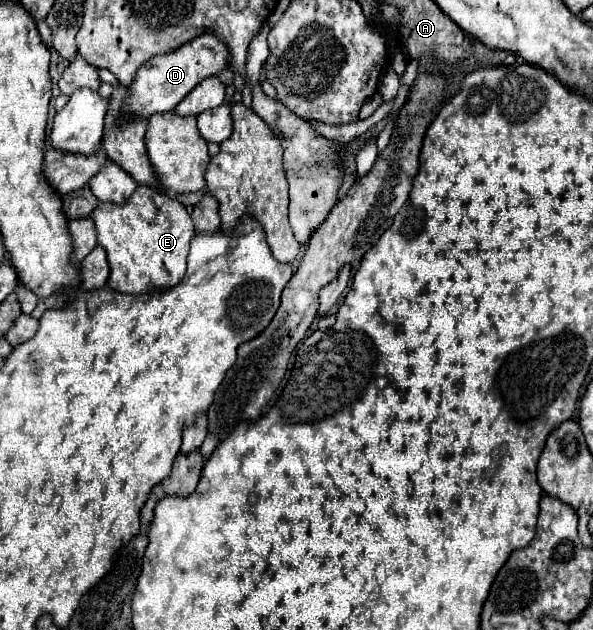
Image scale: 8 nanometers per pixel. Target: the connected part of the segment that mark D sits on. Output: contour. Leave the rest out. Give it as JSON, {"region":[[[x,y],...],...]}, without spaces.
{"region":[[[204,33],[174,51],[148,59],[128,87],[128,95],[120,107],[120,113],[124,113],[124,119],[150,119],[154,113],[172,111],[202,79],[218,75],[226,67],[228,47],[212,33]]]}

